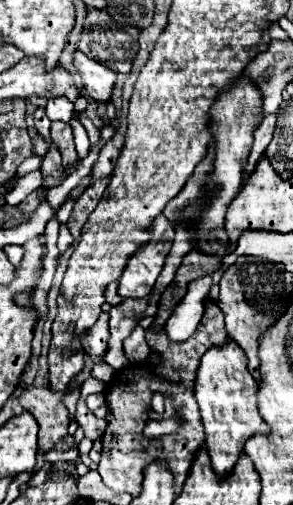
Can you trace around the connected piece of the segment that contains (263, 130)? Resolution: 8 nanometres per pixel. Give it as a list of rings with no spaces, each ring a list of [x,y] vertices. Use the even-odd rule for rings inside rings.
[[[276,114],[272,116],[266,116],[262,120],[262,124],[258,126],[258,130],[254,132],[254,144],[252,144],[252,150],[250,150],[250,156],[248,156],[248,162],[246,162],[246,176],[244,180],[252,174],[252,168],[256,168],[256,164],[260,162],[266,146],[270,144],[272,140],[272,134],[274,134],[274,126],[276,126]]]

